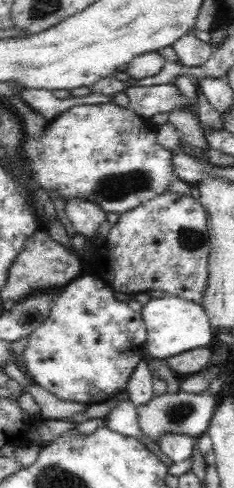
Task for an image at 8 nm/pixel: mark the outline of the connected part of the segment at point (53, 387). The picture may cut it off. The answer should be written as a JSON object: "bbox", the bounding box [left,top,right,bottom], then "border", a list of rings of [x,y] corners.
{"bbox":[22,273,148,405],"border":[[[91,273],[79,275],[79,277],[75,278],[71,283],[57,290],[54,301],[50,306],[49,317],[47,317],[35,331],[27,335],[27,347],[25,347],[24,354],[22,355],[26,369],[35,377],[37,384],[49,391],[49,393],[56,395],[59,399],[76,401],[77,403],[87,403],[89,405],[105,402],[111,399],[115,394],[125,391],[131,374],[136,370],[138,363],[142,360],[143,352],[141,352],[141,349],[145,349],[146,339],[148,338],[143,316],[139,311],[133,311],[127,301],[118,300],[113,294],[114,291],[96,275],[92,275]]]}

